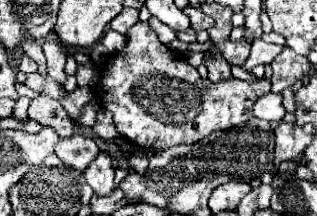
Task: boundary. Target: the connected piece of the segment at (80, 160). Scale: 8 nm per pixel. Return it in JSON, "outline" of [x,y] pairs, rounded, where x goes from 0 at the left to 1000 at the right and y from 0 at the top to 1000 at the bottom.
{"outline":[[[227,620],[221,639],[189,648],[189,667],[177,667],[177,722],[227,769],[246,796],[265,796],[278,778],[278,759],[309,722],[309,667],[290,639],[271,639],[265,620]]]}

